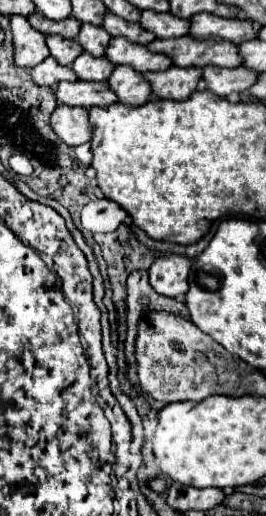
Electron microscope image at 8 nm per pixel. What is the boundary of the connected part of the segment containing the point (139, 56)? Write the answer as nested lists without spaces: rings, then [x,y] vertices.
[[[111,38],[105,56],[115,64],[129,64],[137,72],[149,72],[149,70],[159,72],[159,70],[167,70],[173,64],[169,56],[151,52],[147,50],[147,46],[129,42],[125,38]]]

